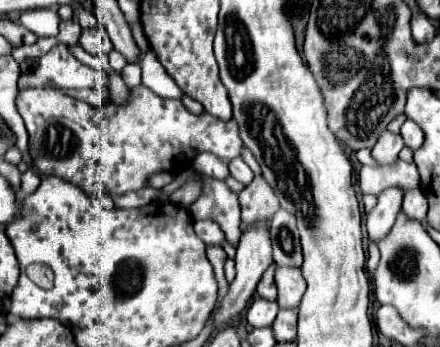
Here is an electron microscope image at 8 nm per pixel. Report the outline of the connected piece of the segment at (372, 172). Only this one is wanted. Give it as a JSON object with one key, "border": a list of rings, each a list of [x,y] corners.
{"border":[[[397,161],[395,167],[361,167],[358,174],[361,193],[365,195],[379,195],[389,187],[399,187],[403,191],[419,187],[419,173],[415,163]]]}

